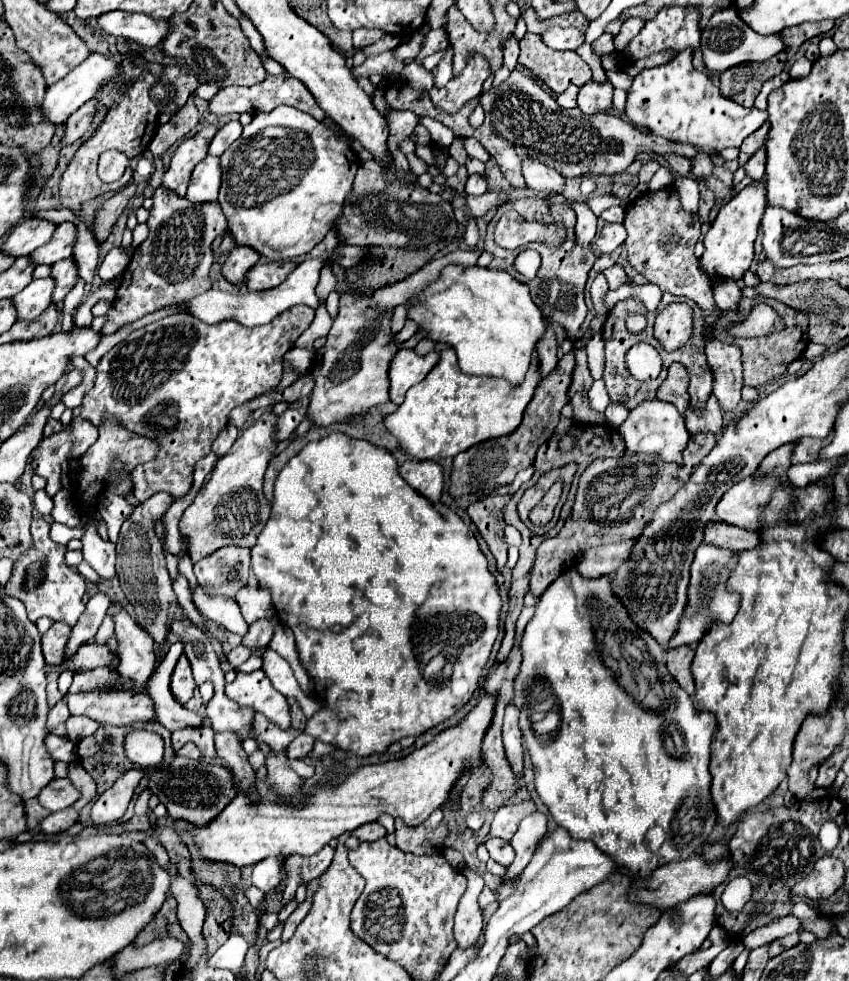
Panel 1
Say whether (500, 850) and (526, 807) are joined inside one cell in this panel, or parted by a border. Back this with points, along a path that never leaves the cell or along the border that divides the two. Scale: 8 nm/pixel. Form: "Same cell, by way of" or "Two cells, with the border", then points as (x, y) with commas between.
Two cells, with the border (485, 844), (489, 839), (493, 838), (499, 838), (510, 841)

